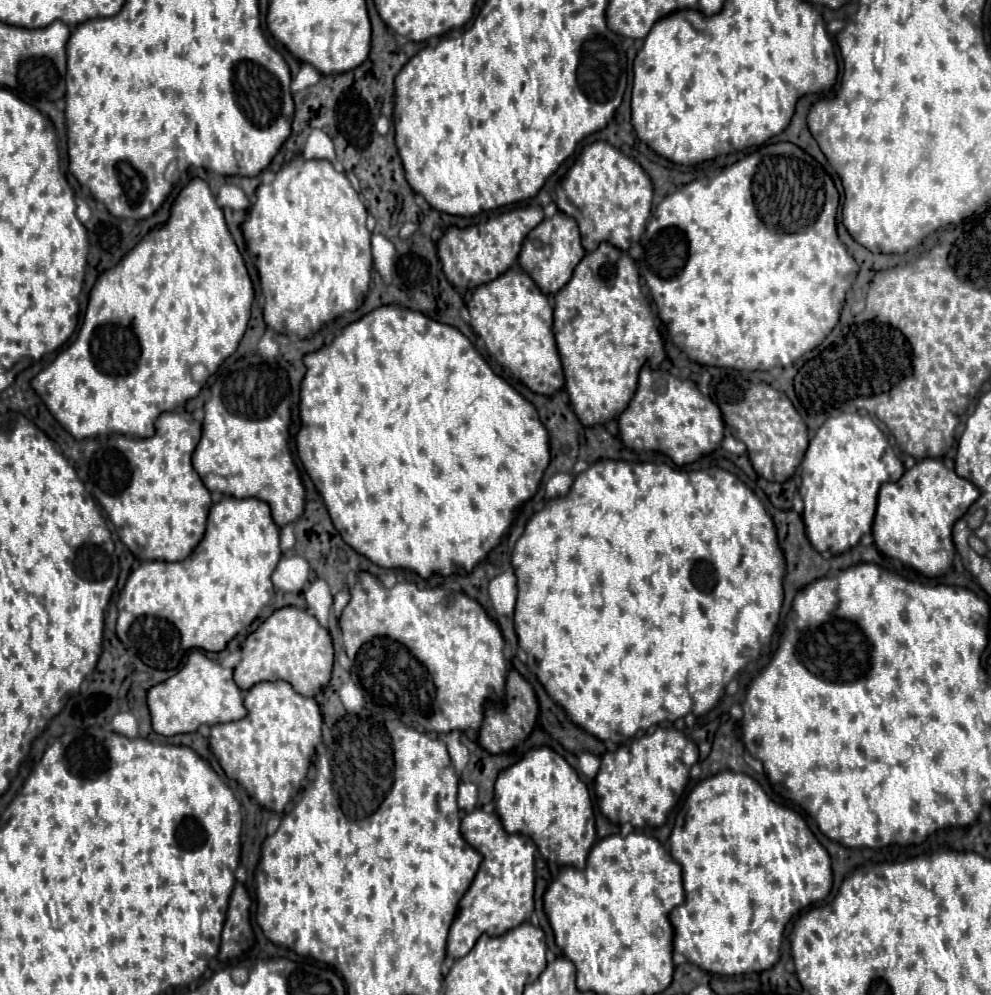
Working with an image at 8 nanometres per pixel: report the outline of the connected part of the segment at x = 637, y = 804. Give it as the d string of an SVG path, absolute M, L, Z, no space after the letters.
M656 728L652 734L634 740L630 746L602 756L602 766L594 782L596 802L602 814L614 824L630 822L634 828L660 828L682 798L690 768L696 762L698 748L684 732L676 728Z

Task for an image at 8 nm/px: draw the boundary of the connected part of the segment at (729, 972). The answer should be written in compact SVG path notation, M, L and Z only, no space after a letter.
M724 770L712 778L702 780L700 784L696 784L696 788L688 794L680 814L676 816L676 824L670 836L670 854L672 858L682 866L682 876L684 876L684 892L686 892L686 902L684 906L678 906L672 910L670 914L670 922L676 924L674 928L674 952L686 956L692 964L700 966L706 972L712 974L720 974L720 976L738 976L738 974L748 974L748 972L764 972L770 970L778 960L780 960L780 948L782 948L782 936L786 930L786 924L802 910L806 910L808 906L822 902L830 890L832 890L832 866L830 866L830 856L824 850L824 846L816 840L816 836L810 832L810 828L806 826L804 818L786 806L776 804L764 790L762 786L742 774L742 772L732 772L732 770Z

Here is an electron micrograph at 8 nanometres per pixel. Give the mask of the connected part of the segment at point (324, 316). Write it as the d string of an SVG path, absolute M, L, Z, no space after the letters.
M296 156L276 172L272 184L258 186L256 202L248 210L242 230L248 250L256 254L256 268L264 292L264 320L268 328L278 334L310 338L344 312L358 310L372 282L372 232L366 228L366 218L368 210L358 192L352 188L346 174L336 172L328 160L304 160L302 156Z

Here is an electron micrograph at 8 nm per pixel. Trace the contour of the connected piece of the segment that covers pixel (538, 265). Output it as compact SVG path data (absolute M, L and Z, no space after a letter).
M558 212L554 218L546 218L544 222L540 222L526 236L526 240L522 244L522 252L518 256L518 264L524 272L528 272L528 276L538 284L538 288L546 296L554 296L554 292L558 292L558 288L566 286L566 280L570 280L570 272L574 272L574 268L578 266L578 260L582 260L582 256L586 256L586 252L580 242L578 224L572 218L568 218L566 214Z

